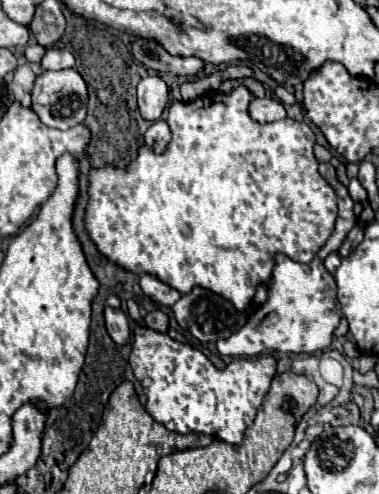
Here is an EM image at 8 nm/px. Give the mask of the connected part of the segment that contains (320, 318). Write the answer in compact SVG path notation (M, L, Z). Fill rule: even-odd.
M321 163L319 173L331 183L331 187L337 191L337 197L339 197L339 217L337 217L333 235L329 237L329 241L323 245L323 249L315 255L315 259L309 265L291 261L285 255L275 257L273 283L267 289L269 291L267 303L261 305L259 311L255 311L249 317L249 321L235 335L217 341L217 351L221 355L253 357L253 355L261 355L265 351L315 353L315 351L323 351L331 345L333 331L341 319L341 311L339 311L339 301L337 301L335 279L325 271L323 259L341 247L343 239L353 229L357 219L353 215L353 199L349 197L347 187L337 179L333 165Z

